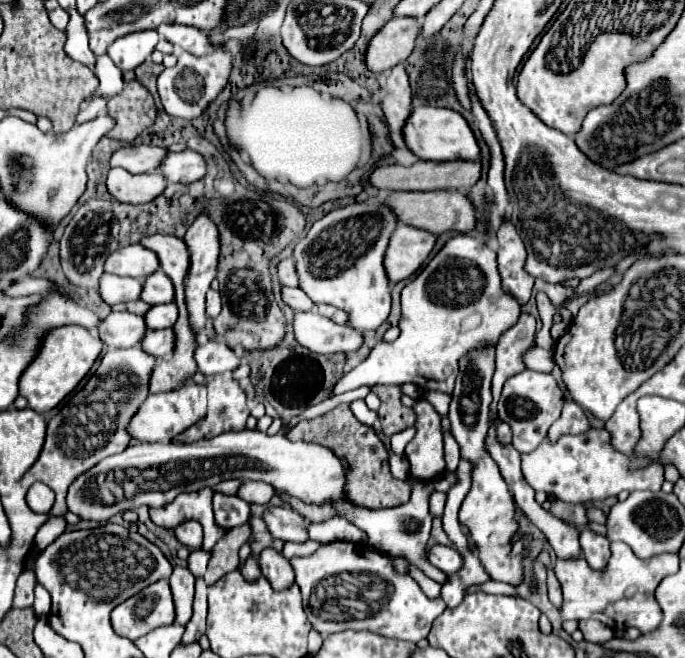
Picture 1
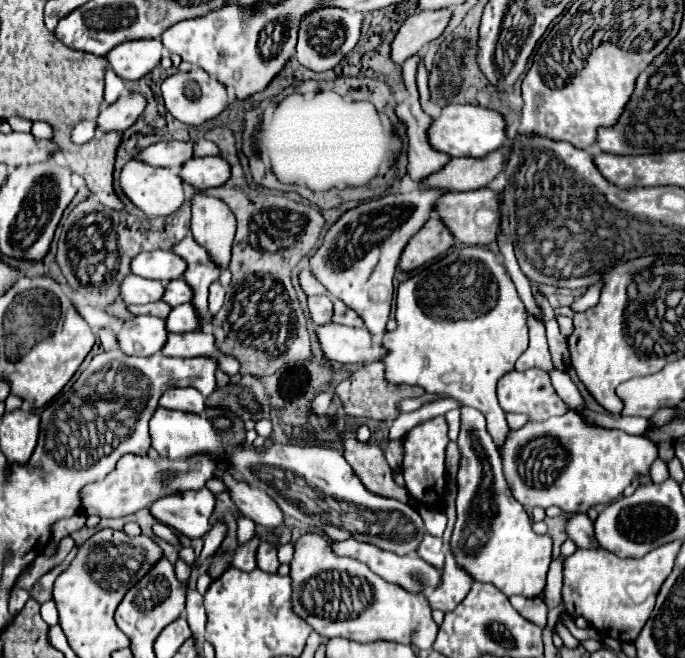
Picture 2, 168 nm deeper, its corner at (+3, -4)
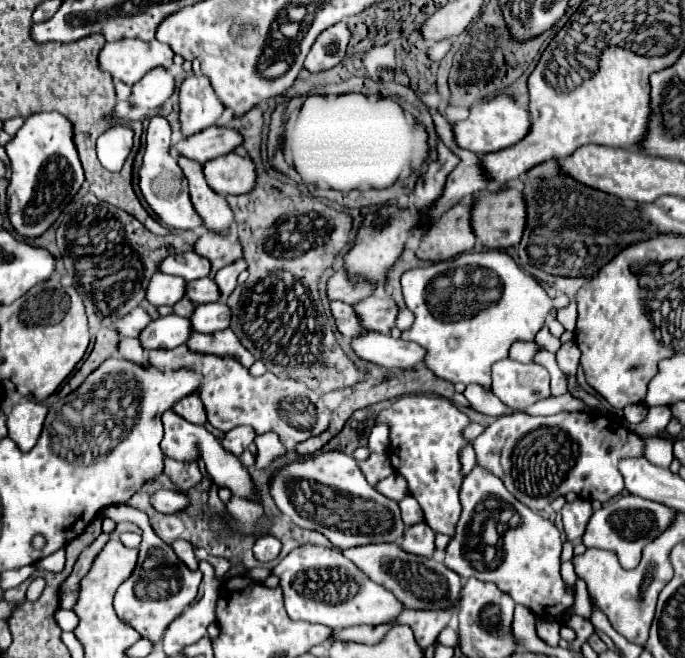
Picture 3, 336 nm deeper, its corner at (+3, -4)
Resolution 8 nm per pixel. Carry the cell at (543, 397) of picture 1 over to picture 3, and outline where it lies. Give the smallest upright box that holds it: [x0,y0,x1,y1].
[492,358,550,410]

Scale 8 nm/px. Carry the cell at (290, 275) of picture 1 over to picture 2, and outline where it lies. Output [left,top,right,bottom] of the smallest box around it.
[300,270,328,296]

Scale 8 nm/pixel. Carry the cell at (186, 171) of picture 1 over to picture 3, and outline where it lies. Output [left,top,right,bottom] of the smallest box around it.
[204,154,254,194]

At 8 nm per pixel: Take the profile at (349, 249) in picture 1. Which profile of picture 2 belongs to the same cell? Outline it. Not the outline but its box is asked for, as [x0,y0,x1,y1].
[310,188,444,336]

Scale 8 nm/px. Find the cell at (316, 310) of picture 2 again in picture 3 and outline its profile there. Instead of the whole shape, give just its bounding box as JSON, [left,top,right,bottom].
[330,300,364,338]

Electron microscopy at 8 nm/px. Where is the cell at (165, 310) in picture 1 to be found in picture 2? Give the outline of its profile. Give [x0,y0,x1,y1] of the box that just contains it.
[166,304,202,332]

